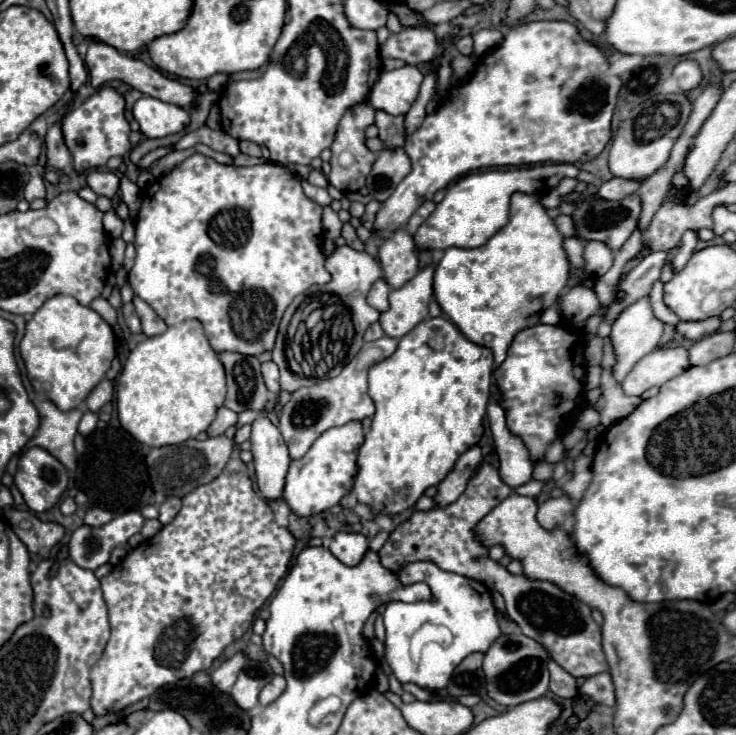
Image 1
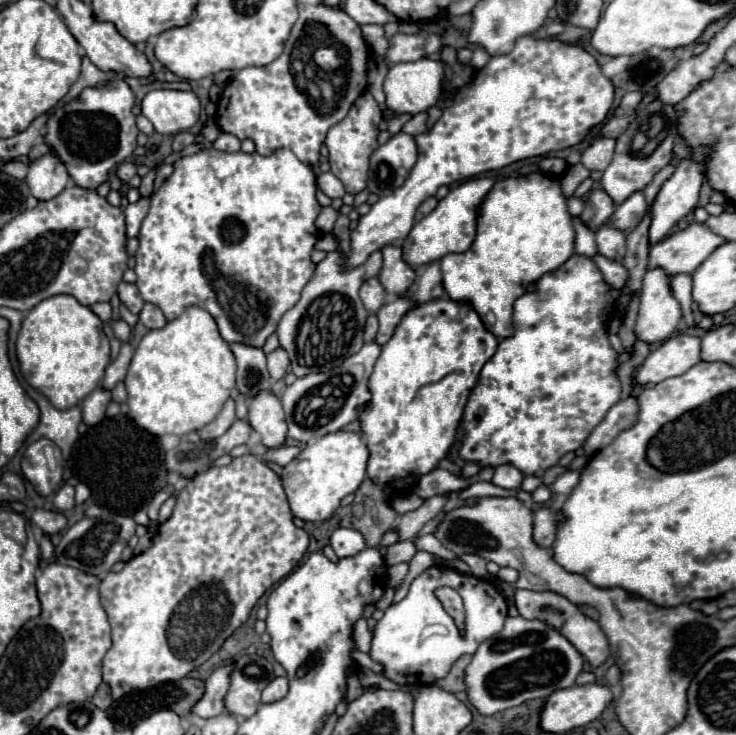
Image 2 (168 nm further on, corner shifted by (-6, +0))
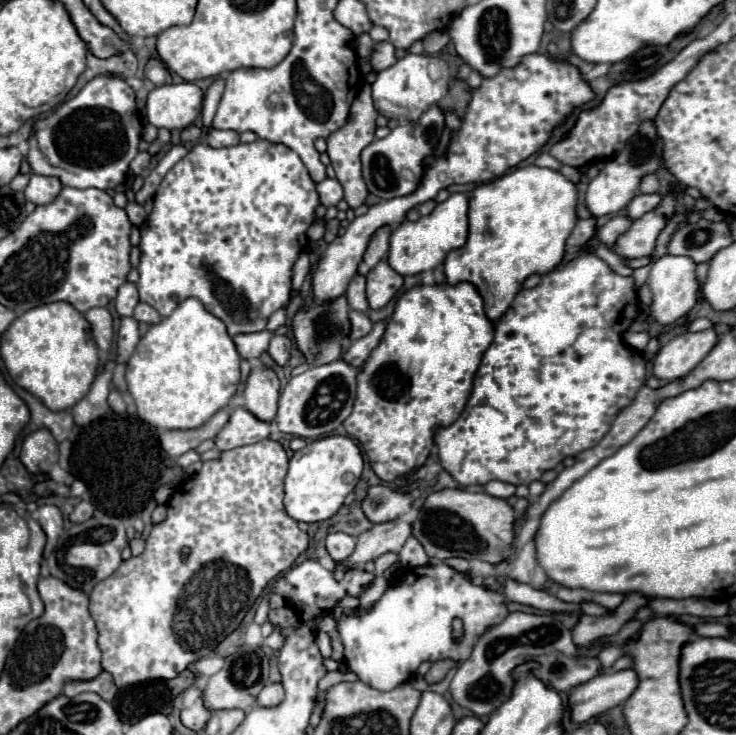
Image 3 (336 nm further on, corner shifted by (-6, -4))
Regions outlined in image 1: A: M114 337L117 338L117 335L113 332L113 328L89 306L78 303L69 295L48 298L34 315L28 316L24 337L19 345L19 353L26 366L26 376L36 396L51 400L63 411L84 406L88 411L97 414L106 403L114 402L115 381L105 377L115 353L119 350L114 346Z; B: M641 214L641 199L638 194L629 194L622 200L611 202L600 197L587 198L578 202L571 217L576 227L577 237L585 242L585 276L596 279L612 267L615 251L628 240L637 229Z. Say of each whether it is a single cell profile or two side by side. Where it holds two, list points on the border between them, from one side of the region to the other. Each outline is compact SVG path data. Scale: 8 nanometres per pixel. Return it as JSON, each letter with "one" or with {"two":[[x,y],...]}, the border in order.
{"A":{"two":[[104,376],[87,394],[84,405]]},"B":{"two":[[585,242],[595,239],[607,244],[614,251]]}}

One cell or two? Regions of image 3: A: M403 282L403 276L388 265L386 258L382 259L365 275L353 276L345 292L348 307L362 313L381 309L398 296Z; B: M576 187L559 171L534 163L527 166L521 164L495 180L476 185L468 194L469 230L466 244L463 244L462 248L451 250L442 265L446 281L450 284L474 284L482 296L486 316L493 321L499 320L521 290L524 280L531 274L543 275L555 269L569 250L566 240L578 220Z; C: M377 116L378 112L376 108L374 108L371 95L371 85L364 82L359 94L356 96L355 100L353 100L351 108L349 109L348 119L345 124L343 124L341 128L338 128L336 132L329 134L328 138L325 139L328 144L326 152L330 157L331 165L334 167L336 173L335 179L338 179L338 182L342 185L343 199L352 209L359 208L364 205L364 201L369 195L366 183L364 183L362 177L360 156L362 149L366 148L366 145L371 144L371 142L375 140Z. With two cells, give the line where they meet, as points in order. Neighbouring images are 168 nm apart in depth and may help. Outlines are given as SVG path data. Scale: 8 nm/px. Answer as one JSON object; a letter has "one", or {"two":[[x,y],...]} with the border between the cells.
{"A":{"two":[[365,275],[365,299],[369,308]]},"B":"one","C":"one"}

